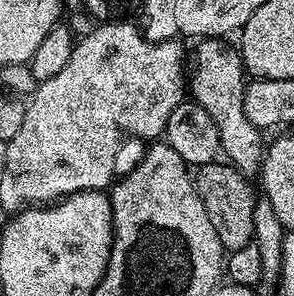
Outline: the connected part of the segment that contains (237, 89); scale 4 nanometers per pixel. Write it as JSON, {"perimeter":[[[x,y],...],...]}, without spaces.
{"perimeter":[[[203,39],[197,44],[193,74],[191,72],[188,78],[191,99],[198,102],[216,124],[225,159],[246,177],[255,177],[261,171],[264,141],[261,130],[248,120],[244,111],[247,79],[241,55],[221,39]]]}

